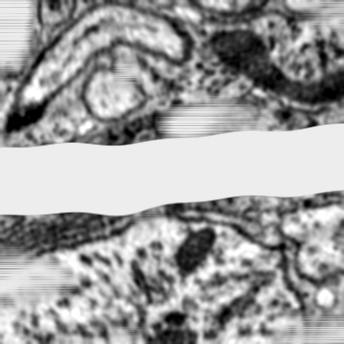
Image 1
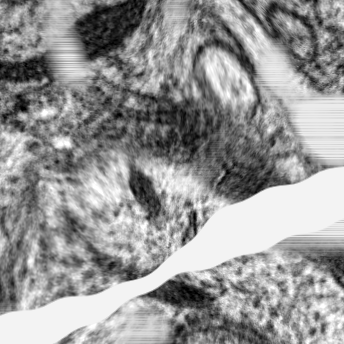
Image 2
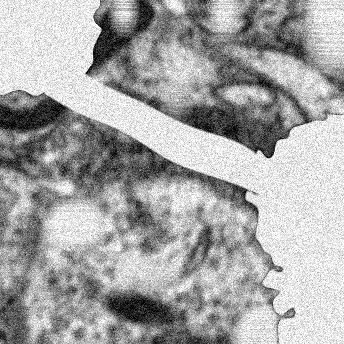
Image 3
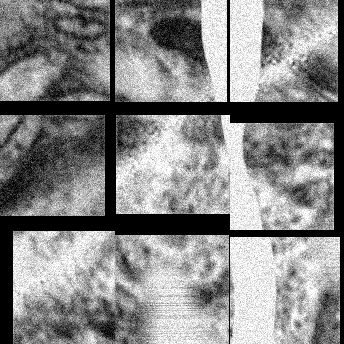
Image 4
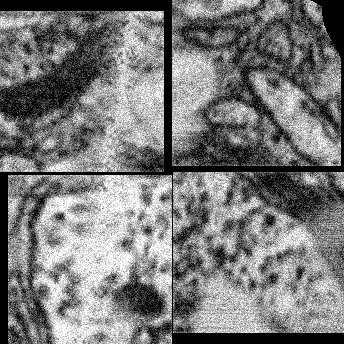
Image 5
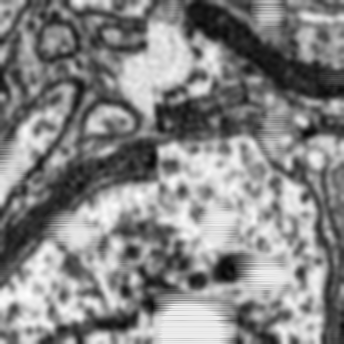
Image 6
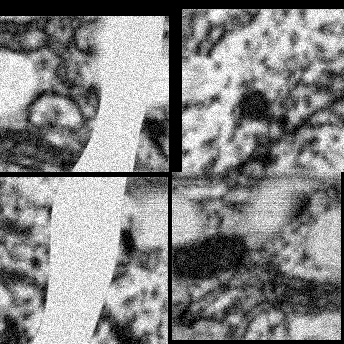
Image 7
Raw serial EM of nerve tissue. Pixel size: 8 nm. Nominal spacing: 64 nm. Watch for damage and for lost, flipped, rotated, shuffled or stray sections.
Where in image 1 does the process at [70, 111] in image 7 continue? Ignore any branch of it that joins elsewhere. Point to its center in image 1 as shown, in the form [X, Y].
[109, 97]

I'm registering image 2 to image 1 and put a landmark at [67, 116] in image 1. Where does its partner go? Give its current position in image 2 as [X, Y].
[271, 123]

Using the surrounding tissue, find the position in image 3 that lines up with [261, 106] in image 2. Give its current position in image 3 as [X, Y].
[277, 106]

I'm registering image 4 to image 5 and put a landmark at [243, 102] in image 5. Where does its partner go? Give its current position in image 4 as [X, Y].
[66, 91]

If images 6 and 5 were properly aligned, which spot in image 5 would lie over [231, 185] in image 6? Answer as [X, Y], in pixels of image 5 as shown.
[140, 214]

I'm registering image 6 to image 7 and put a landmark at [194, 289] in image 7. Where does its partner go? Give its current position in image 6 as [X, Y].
[328, 105]

